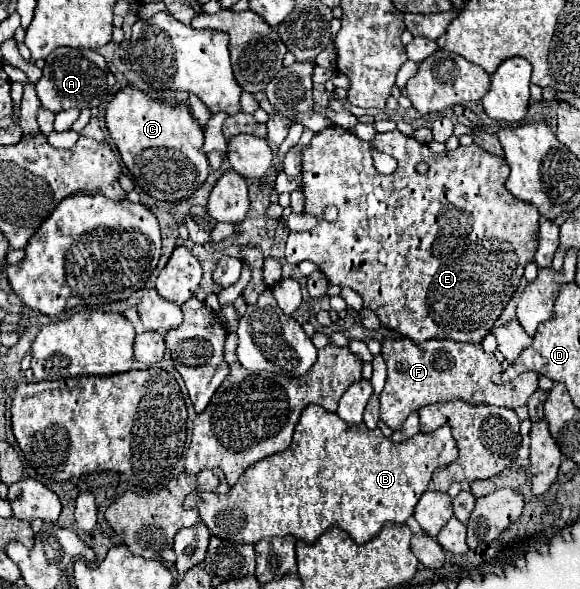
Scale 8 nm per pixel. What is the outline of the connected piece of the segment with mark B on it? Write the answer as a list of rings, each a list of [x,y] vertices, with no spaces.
[[[312,404],[304,410],[300,422],[296,424],[294,440],[288,450],[268,456],[266,460],[260,460],[244,470],[226,498],[204,492],[204,498],[196,498],[196,502],[204,506],[204,522],[212,518],[212,522],[208,522],[208,526],[212,526],[212,534],[222,540],[256,544],[262,538],[292,534],[294,538],[312,544],[330,526],[338,526],[346,530],[354,542],[366,544],[380,532],[384,522],[404,524],[414,514],[414,506],[420,496],[428,490],[434,470],[452,464],[456,458],[458,450],[448,426],[442,426],[432,434],[420,432],[400,444],[394,444],[384,438],[378,428],[368,430],[364,424],[350,426],[336,414],[328,414],[322,406]]]

